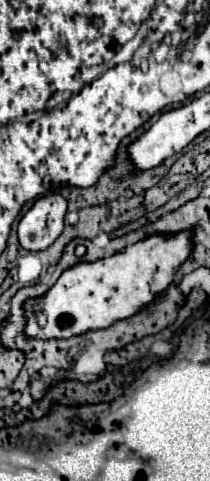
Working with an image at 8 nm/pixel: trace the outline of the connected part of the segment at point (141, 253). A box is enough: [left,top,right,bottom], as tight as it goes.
[26,231,190,339]

